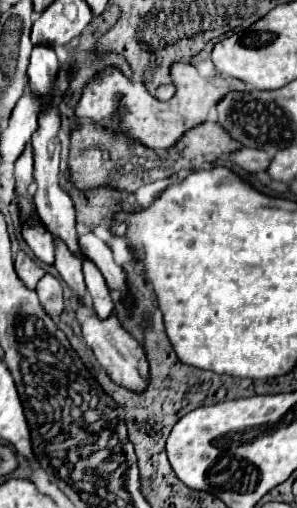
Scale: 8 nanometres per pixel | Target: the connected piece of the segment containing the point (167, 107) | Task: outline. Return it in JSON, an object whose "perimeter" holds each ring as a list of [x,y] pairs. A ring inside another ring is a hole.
{"perimeter":[[[175,63],[171,67],[171,75],[177,93],[171,101],[161,103],[147,93],[141,81],[131,83],[119,69],[107,69],[85,87],[77,105],[77,117],[87,117],[97,121],[99,125],[107,125],[107,129],[127,133],[129,137],[137,139],[141,145],[147,145],[149,149],[169,149],[189,129],[205,123],[219,99],[223,99],[229,91],[235,91],[239,87],[239,83],[235,83],[233,79],[227,81],[223,77],[201,77],[199,71],[187,63]]]}

